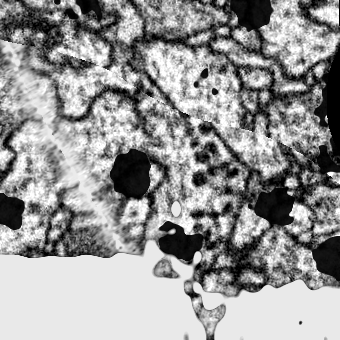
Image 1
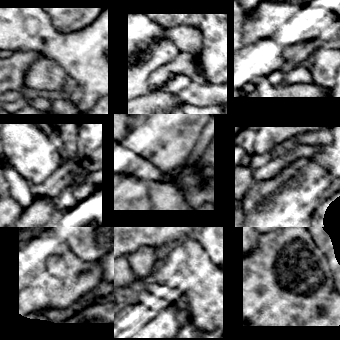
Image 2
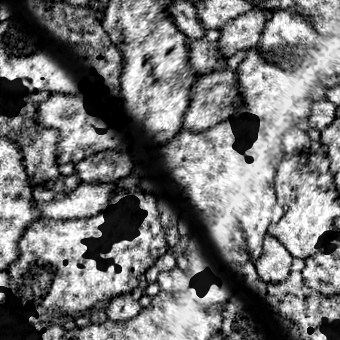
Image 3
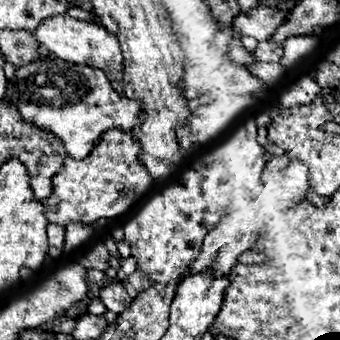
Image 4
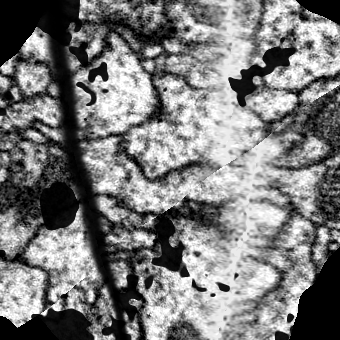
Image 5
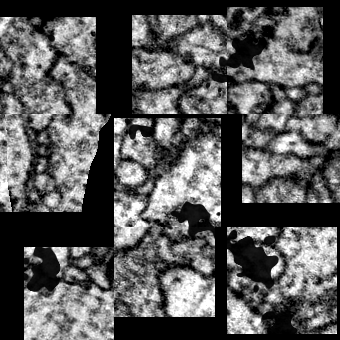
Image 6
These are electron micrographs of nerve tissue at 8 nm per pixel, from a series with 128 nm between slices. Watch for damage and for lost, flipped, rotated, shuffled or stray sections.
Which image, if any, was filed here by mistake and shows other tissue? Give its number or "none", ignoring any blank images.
2

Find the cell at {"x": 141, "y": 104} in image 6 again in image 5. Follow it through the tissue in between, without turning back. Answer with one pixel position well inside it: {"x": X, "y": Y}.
{"x": 13, "y": 296}

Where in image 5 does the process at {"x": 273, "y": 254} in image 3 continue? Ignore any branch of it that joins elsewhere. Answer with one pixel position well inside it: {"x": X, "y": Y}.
{"x": 274, "y": 104}

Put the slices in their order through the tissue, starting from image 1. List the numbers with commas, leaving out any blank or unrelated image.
1, 4, 6, 3, 5

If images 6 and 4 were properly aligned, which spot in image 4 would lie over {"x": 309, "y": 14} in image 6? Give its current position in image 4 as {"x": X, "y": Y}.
{"x": 208, "y": 210}

